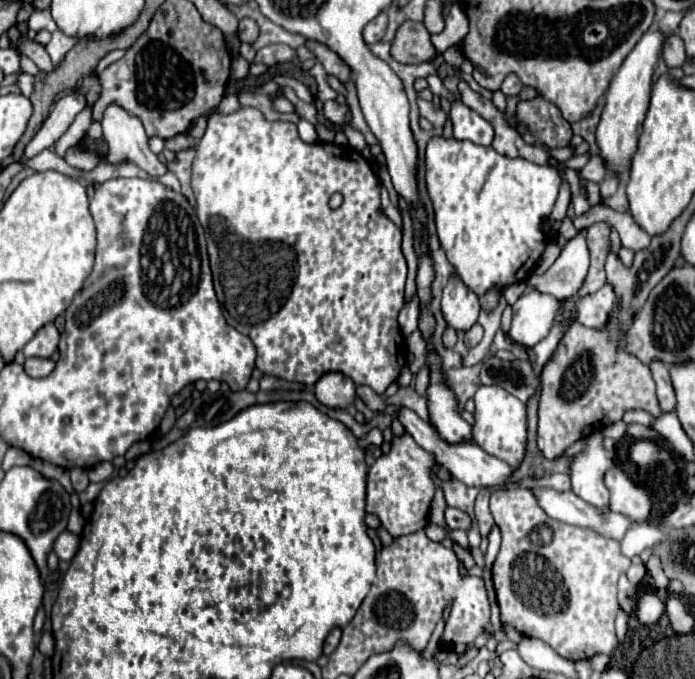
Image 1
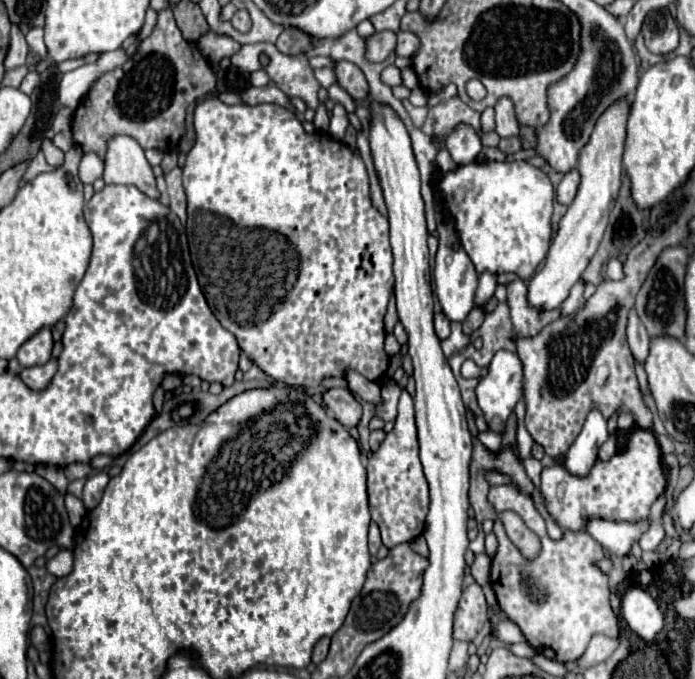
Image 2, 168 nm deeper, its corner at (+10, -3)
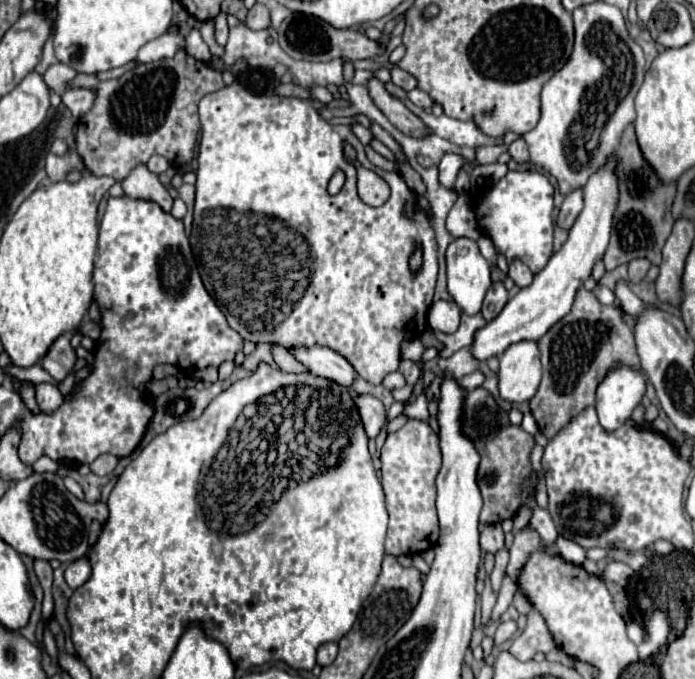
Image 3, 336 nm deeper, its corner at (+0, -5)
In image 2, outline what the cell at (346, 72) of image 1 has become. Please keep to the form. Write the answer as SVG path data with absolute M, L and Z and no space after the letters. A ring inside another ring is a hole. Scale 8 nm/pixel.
M335 62L335 78L341 88L345 88L353 100L365 100L369 94L367 80L363 72L351 62Z

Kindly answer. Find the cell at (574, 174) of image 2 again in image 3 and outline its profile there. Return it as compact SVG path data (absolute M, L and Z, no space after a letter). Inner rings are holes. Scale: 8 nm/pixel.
M575 190L569 196L565 196L565 202L559 208L559 216L557 216L555 224L563 230L569 230L573 226L573 222L577 220L581 208L583 208L583 192Z

